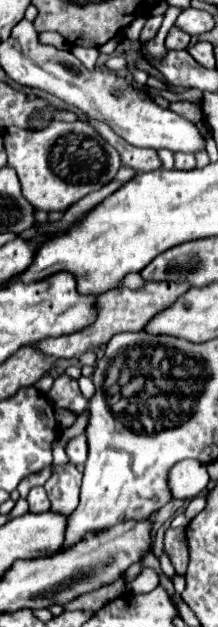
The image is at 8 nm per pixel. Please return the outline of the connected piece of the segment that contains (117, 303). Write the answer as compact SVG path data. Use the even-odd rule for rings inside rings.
M146 282L138 290L116 286L116 288L112 288L112 290L108 290L108 292L98 296L98 310L100 312L98 312L96 322L88 330L80 330L80 332L56 336L56 338L46 338L46 340L38 342L36 348L40 352L48 354L48 356L54 356L54 358L74 358L74 356L80 356L80 354L88 352L90 348L98 348L102 344L108 344L114 334L144 330L148 320L152 320L156 314L160 314L166 308L170 308L188 290L190 290L188 282Z

